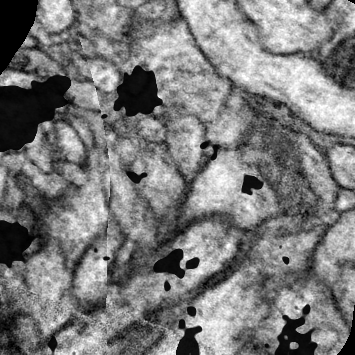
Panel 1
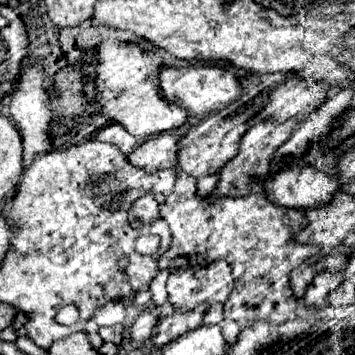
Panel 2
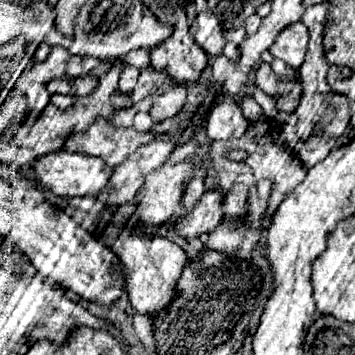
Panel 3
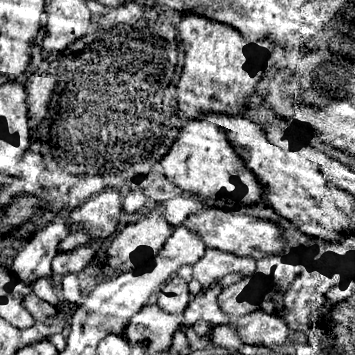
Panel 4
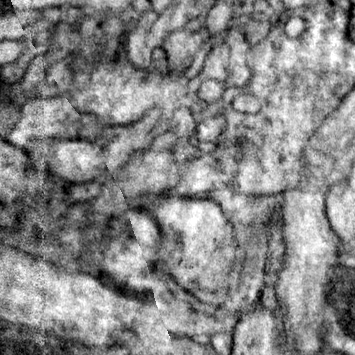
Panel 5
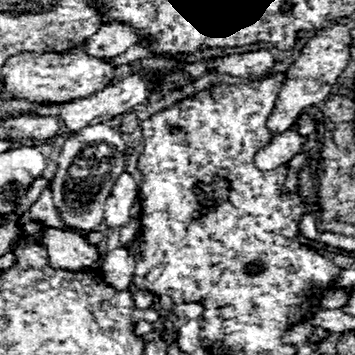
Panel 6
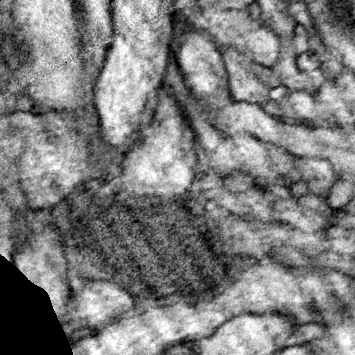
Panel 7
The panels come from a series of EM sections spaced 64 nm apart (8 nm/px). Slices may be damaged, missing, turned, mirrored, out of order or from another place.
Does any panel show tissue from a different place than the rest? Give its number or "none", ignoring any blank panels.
6

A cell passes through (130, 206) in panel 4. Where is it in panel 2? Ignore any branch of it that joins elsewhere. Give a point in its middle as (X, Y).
(144, 209)

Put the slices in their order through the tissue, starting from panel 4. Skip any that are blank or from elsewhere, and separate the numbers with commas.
4, 7, 3, 1, 5, 2

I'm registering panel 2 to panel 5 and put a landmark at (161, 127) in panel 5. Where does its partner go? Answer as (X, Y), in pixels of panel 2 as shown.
(191, 200)

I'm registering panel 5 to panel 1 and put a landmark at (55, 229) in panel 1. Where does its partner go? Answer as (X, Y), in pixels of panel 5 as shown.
(98, 75)

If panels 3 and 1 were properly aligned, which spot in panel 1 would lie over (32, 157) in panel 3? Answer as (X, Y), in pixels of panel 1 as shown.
(74, 293)

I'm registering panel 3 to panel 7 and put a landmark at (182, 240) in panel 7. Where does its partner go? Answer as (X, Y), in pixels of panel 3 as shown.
(219, 279)

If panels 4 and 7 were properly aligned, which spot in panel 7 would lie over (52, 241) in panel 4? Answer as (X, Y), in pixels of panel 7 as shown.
(309, 238)

